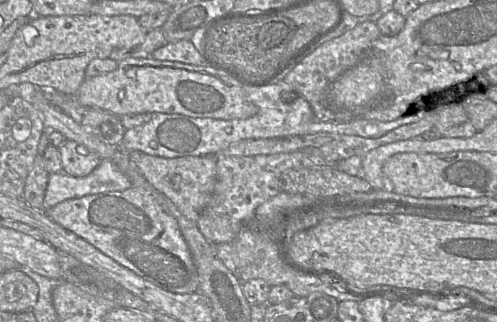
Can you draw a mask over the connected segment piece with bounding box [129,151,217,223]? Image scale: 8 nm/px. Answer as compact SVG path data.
M141 151L130 152L129 157L157 191L168 197L187 219L197 223L201 211L209 202L214 191L217 178L216 157L163 158L148 155Z

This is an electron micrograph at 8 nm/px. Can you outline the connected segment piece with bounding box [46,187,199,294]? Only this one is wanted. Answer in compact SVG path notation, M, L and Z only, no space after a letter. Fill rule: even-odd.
M130 187L124 191L108 191L68 199L47 209L46 214L54 222L80 236L105 255L161 289L175 294L197 292L198 273L177 221L165 212L144 188Z

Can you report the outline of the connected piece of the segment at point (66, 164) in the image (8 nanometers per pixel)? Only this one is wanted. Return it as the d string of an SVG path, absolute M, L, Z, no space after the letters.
M66 140L58 149L63 172L71 176L86 176L102 162L102 158L97 153L74 141Z

